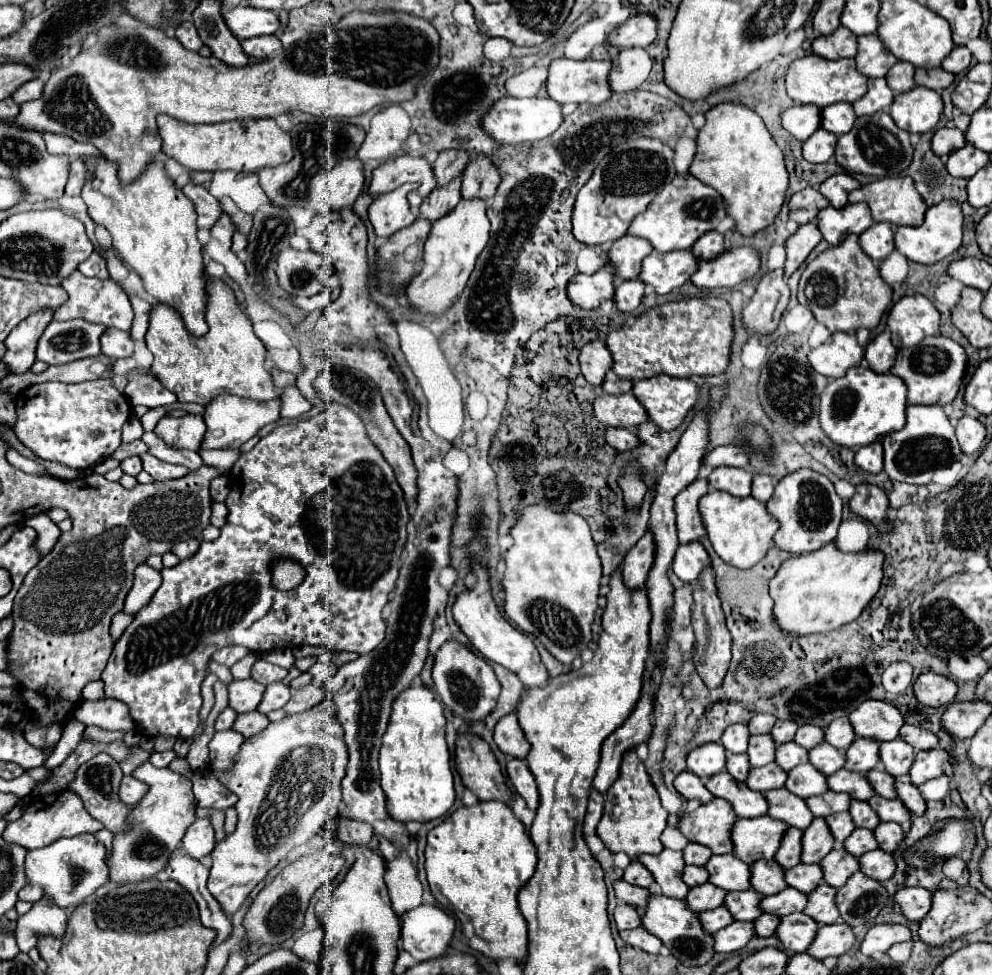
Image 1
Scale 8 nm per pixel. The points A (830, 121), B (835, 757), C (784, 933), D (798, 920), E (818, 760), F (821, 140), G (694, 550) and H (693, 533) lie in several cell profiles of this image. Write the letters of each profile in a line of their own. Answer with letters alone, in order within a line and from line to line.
A
B E
C D
F
G
H

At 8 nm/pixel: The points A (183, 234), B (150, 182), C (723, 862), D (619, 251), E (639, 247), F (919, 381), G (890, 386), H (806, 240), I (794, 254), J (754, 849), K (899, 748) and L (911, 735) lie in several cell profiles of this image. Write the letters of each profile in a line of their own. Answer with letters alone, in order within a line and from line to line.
A B
C
D E
F
G
H I
J
K
L

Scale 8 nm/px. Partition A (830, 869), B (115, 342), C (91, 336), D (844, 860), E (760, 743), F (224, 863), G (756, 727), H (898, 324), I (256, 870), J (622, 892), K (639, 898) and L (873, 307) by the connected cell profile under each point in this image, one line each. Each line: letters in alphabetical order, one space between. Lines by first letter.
A D
B
C
E
F I
G
H
J K
L

